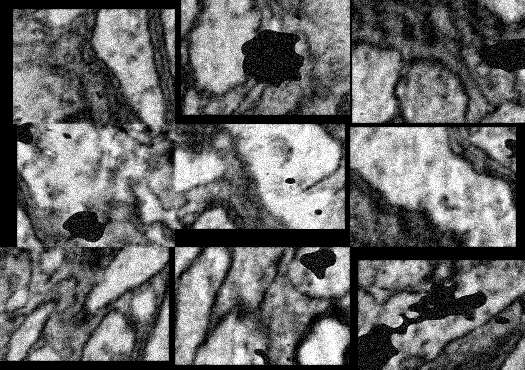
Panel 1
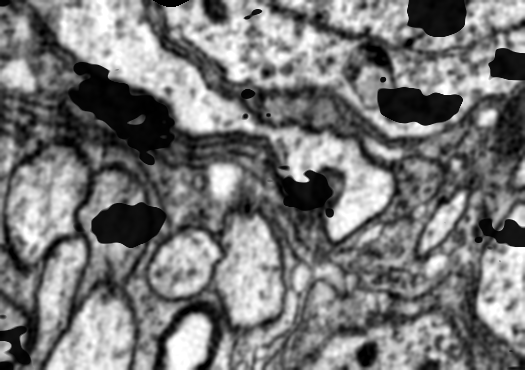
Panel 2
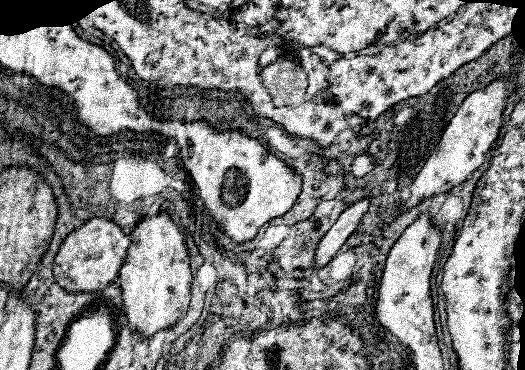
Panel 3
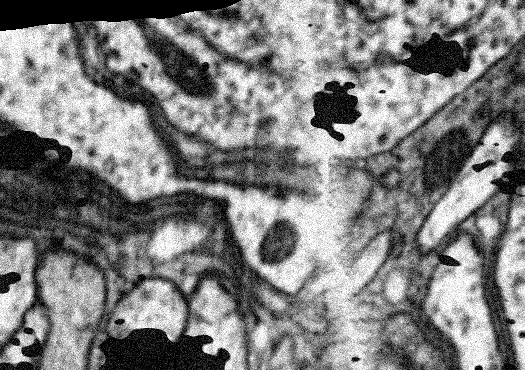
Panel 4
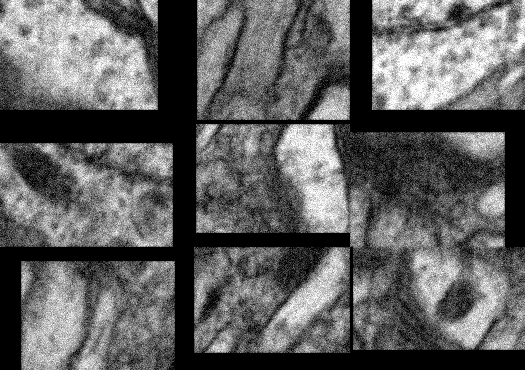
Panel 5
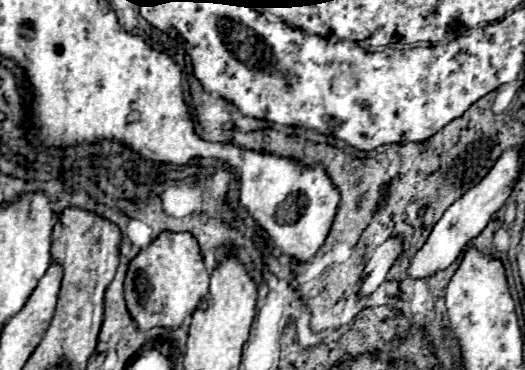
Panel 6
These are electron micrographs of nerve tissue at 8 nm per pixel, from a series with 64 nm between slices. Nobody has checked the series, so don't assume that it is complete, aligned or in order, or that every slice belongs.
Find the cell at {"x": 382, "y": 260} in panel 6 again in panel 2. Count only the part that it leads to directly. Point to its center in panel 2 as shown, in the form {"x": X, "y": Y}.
{"x": 444, "y": 220}

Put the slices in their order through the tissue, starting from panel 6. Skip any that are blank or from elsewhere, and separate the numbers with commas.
6, 5, 4, 1, 3, 2

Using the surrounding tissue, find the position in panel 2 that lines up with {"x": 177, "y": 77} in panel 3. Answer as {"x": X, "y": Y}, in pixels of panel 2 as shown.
{"x": 265, "y": 86}

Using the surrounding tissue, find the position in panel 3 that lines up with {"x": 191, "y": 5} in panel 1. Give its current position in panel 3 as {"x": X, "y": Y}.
{"x": 122, "y": 257}

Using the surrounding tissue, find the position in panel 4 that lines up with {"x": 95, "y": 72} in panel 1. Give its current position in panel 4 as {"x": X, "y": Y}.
{"x": 434, "y": 339}

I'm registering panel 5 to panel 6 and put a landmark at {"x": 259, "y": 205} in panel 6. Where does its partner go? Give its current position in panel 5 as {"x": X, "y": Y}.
{"x": 419, "y": 303}

